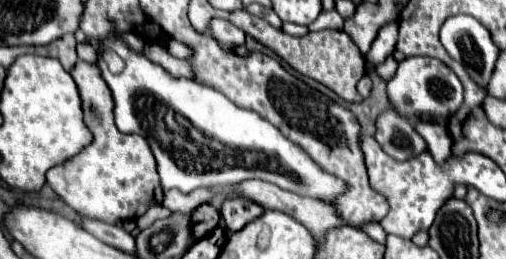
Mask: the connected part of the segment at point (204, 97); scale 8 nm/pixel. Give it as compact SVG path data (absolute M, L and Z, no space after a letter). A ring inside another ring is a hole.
M109 34L101 40L97 64L101 66L101 74L113 92L117 128L121 132L139 134L149 142L157 160L157 174L161 178L163 190L177 188L181 192L193 192L201 186L231 186L239 184L241 180L257 178L299 196L315 198L327 204L335 204L335 200L343 192L347 192L347 184L341 178L325 172L319 164L311 160L311 156L301 146L287 140L271 122L251 110L239 108L213 86L205 86L189 78L173 78L159 64L151 62L143 54L133 52L119 38L119 34Z

